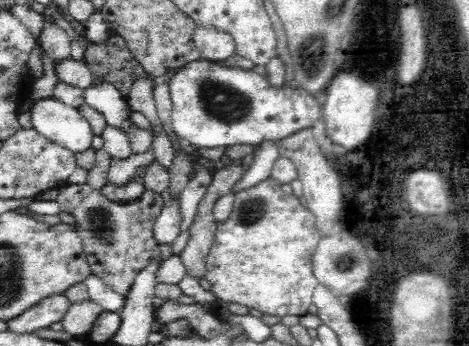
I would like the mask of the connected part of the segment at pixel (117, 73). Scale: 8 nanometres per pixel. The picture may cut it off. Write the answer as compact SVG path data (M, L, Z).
M111 32L106 43L89 43L84 48L82 60L93 75L92 84L113 84L126 99L133 82L147 76L125 44L125 39Z

